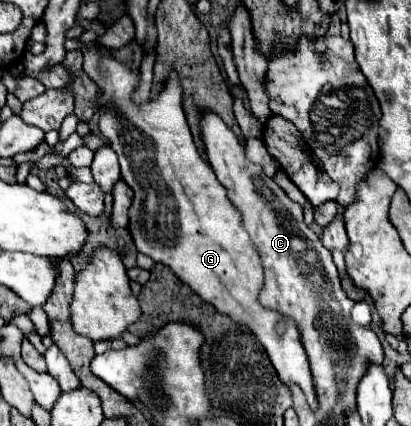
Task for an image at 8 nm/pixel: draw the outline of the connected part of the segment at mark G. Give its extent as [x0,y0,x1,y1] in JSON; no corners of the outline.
[75,18,319,410]

